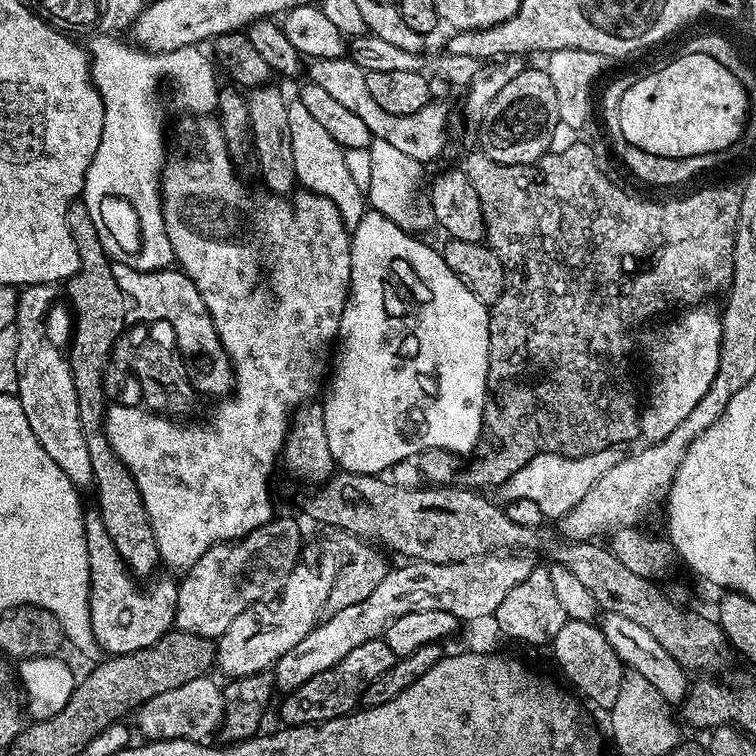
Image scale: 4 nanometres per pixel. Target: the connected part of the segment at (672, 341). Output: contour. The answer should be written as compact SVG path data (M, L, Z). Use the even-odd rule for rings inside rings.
M692 306L681 311L681 316L665 332L652 332L644 340L648 347L648 368L652 371L648 405L645 403L640 413L640 436L645 441L666 438L702 402L706 390L710 390L710 382L714 382L714 374L718 374L720 312L708 307Z

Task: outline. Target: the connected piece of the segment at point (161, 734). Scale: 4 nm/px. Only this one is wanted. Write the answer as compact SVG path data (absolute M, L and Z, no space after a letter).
M203 676L194 682L186 682L186 686L178 686L178 690L166 690L166 694L158 694L158 698L150 698L135 713L134 719L140 727L145 741L153 740L194 740L204 742L208 735L215 733L224 717L224 693L221 685L215 684L212 678Z

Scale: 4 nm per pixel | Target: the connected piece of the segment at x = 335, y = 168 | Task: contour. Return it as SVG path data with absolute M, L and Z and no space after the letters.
M299 98L289 99L287 114L297 183L307 191L329 197L342 214L343 224L349 230L356 228L367 211L368 203L364 190L351 177L345 158L346 150L311 116Z

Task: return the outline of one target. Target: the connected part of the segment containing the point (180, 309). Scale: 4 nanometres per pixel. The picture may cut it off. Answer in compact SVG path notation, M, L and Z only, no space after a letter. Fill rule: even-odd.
M113 263L112 273L114 282L118 282L118 290L122 290L125 301L131 307L132 304L136 307L136 312L142 319L165 320L172 327L172 332L176 335L175 347L185 357L205 356L206 359L212 360L208 380L212 383L213 390L217 392L217 397L223 398L229 395L234 387L232 362L218 338L218 332L214 330L210 310L206 310L206 302L202 302L202 294L198 294L198 286L194 286L191 278L172 266L160 271L143 272L128 265Z

